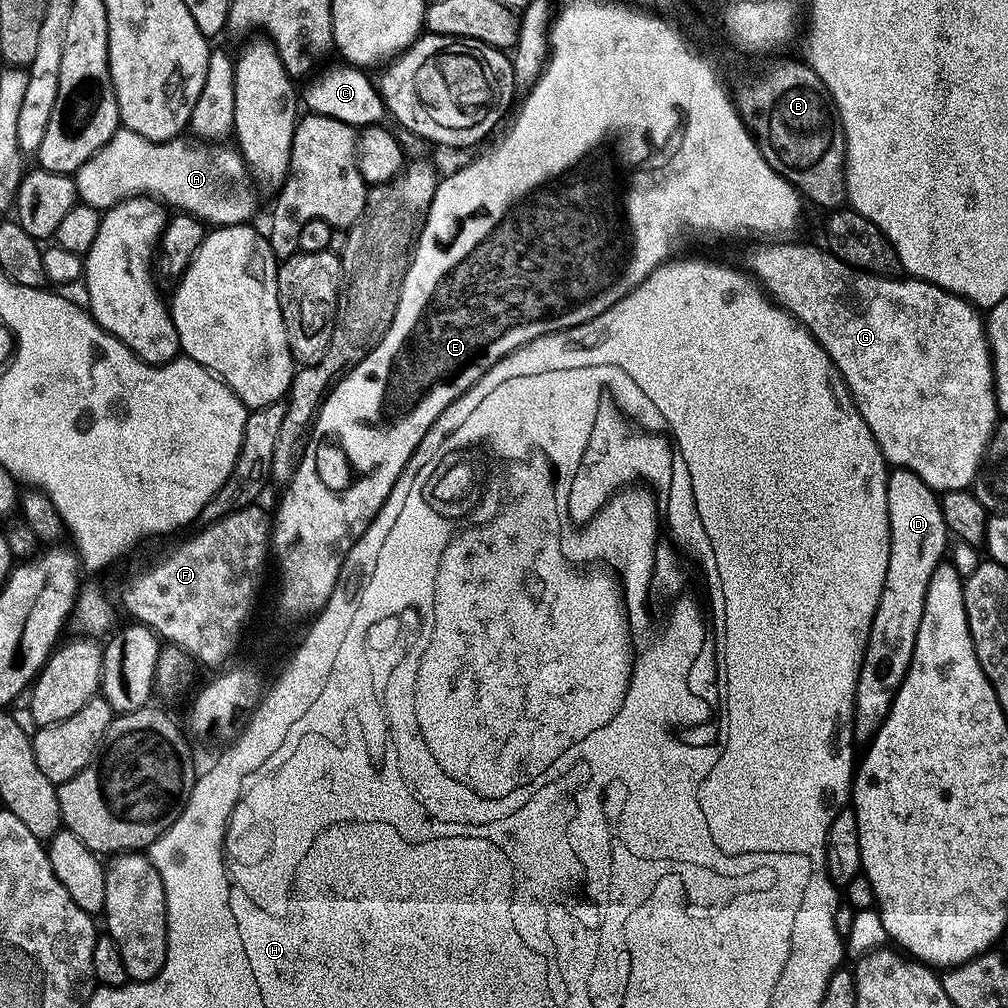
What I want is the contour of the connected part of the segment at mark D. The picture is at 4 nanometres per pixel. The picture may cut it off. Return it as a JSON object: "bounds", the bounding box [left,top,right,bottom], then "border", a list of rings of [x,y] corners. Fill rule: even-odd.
{"bounds":[854,468,950,737],"border":[[[896,468],[888,474],[888,521],[890,522],[890,558],[886,566],[886,582],[878,598],[868,649],[860,663],[856,683],[854,732],[858,737],[873,735],[874,729],[890,710],[896,689],[904,680],[914,654],[918,626],[926,598],[930,574],[941,563],[950,533],[943,520],[937,493],[924,484],[922,478],[906,468]]]}

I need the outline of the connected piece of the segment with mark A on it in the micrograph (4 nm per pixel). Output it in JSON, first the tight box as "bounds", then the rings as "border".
{"bounds":[74,127,258,227],"border":[[[121,127],[112,143],[102,146],[102,150],[82,162],[74,174],[79,203],[107,210],[114,203],[112,192],[149,195],[215,227],[249,223],[258,206],[255,187],[242,155],[235,149],[227,150],[224,144],[186,137],[156,143],[142,138],[142,134],[134,134],[134,130]]]}

